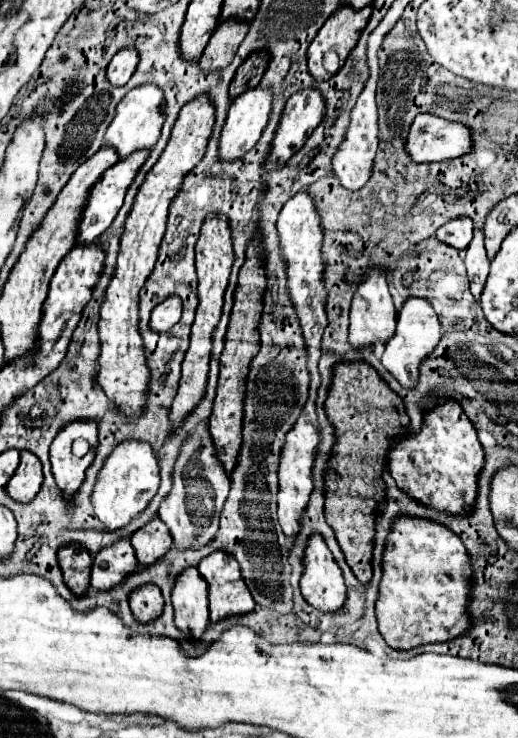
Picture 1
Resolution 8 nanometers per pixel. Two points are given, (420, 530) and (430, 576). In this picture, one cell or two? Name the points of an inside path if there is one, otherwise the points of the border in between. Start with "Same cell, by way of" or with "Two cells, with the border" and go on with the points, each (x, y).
Same cell, by way of (423, 553)

